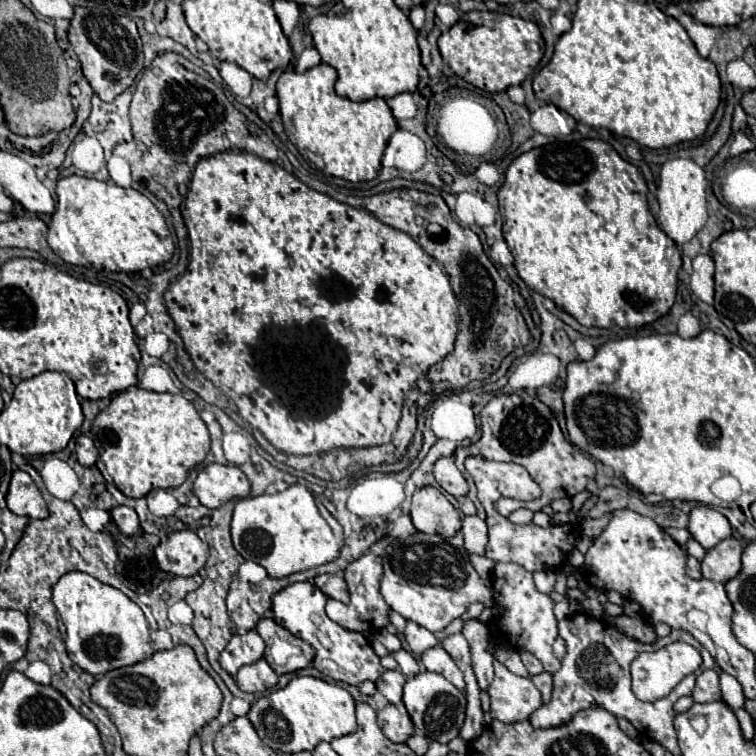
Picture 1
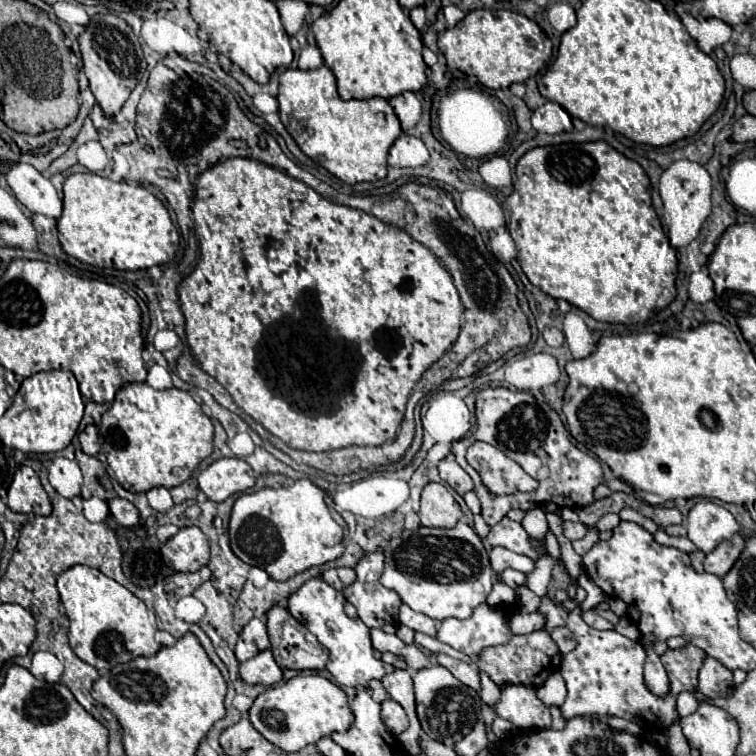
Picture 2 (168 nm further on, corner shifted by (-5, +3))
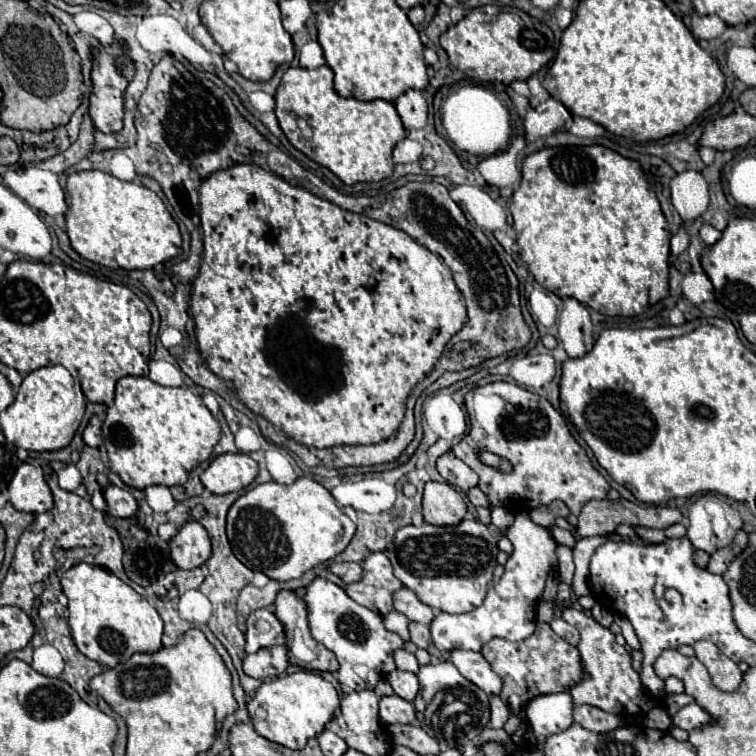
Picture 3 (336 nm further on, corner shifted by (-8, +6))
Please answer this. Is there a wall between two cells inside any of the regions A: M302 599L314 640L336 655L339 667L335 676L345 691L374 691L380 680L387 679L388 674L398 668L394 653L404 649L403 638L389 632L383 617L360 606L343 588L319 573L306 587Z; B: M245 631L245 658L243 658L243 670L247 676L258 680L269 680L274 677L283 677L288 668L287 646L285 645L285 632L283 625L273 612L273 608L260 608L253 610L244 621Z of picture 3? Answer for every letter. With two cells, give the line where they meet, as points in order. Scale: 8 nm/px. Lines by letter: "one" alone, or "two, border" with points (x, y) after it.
A: one
B: two, border (284, 645), (277, 644), (260, 647), (256, 651), (247, 654)

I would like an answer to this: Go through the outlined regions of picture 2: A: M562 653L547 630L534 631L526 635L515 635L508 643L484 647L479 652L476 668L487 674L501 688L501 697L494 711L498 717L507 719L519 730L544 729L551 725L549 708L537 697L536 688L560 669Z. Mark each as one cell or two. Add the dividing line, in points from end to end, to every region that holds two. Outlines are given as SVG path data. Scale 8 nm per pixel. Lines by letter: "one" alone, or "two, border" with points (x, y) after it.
A: two, border (501, 688), (505, 684), (525, 684), (535, 688)

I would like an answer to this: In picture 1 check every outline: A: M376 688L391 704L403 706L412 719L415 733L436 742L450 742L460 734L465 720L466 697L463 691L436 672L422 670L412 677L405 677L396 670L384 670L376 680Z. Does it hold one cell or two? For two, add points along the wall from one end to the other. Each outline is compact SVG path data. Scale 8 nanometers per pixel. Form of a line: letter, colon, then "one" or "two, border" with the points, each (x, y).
A: two, border (407, 677), (402, 686), (402, 705)

